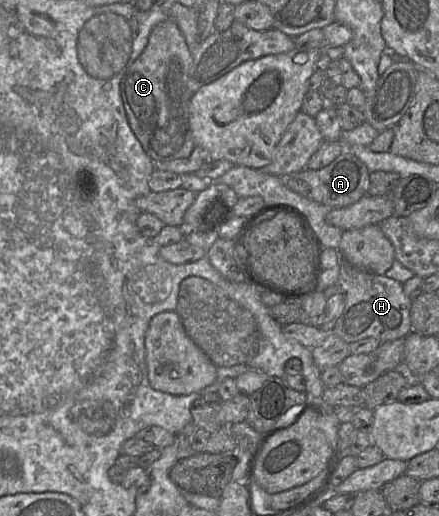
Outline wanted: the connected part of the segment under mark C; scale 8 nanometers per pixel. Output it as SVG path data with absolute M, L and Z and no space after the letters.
M169 17L152 29L145 49L121 79L120 95L129 126L154 163L189 158L195 147L189 126L192 93L186 87L192 61L183 33Z

